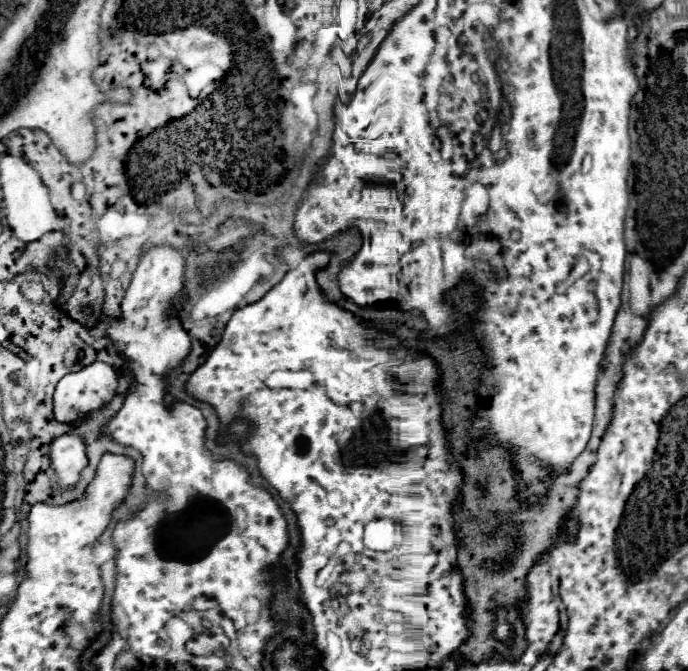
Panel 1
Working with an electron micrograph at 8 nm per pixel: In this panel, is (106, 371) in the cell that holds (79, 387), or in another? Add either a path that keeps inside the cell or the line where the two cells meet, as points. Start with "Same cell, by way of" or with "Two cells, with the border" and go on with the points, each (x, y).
Same cell, by way of (79, 383)

